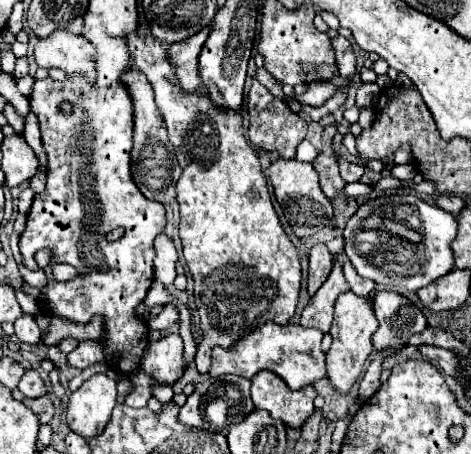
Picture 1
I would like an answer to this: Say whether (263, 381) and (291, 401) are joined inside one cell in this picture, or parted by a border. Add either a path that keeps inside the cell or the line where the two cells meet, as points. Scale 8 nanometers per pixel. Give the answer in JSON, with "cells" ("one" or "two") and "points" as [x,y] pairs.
{"cells":"one","points":[[272,389]]}

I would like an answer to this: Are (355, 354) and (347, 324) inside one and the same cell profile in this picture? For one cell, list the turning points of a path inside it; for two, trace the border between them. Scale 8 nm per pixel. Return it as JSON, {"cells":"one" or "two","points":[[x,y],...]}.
{"cells":"one","points":[[351,338]]}

